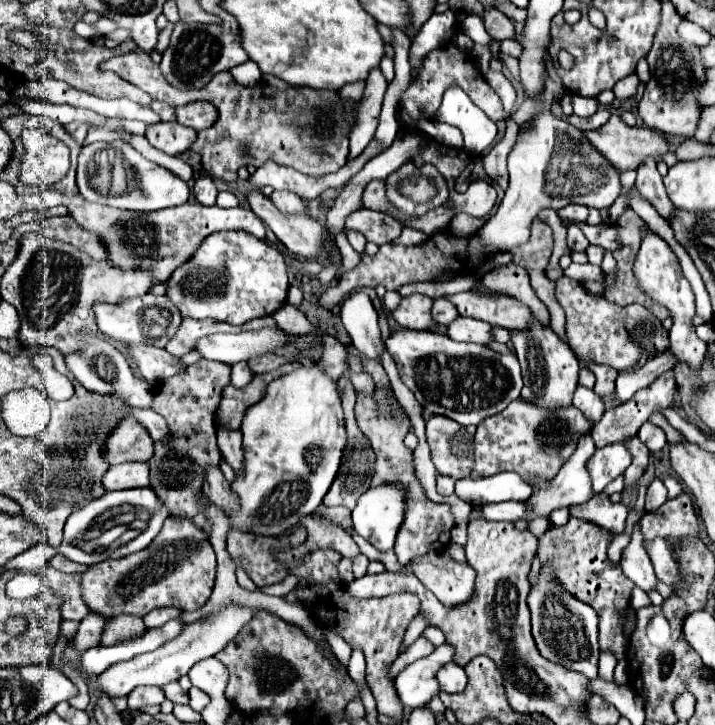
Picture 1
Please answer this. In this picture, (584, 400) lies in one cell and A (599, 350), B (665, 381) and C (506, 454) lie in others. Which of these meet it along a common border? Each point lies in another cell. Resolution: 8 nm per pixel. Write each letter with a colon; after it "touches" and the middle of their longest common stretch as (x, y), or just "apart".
A: apart
B: touches (601, 417)
C: touches (583, 414)

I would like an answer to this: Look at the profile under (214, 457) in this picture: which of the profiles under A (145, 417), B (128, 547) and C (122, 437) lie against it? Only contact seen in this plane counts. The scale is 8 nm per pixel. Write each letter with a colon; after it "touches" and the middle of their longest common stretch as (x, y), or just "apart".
A: touches (164, 422)
B: touches (160, 500)
C: touches (153, 451)

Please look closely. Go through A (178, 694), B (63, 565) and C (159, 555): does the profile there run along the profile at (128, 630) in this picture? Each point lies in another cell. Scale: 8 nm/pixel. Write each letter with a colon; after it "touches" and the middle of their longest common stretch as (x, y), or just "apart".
A: apart
B: apart
C: touches (126, 614)

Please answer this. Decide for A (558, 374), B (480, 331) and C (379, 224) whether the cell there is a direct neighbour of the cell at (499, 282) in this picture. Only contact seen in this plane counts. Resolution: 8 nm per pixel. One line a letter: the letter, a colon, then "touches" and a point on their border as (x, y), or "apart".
A: touches (541, 322)
B: apart
C: apart

